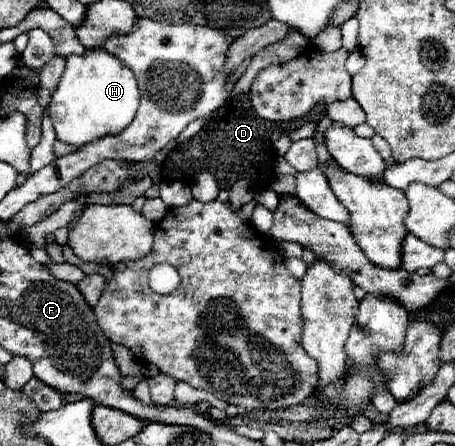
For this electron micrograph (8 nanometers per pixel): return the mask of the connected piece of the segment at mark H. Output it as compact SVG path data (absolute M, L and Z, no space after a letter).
M88 50L84 56L70 56L58 88L50 100L50 118L56 138L68 146L82 148L104 136L120 134L132 120L140 104L136 76L128 66L116 62L106 50Z

